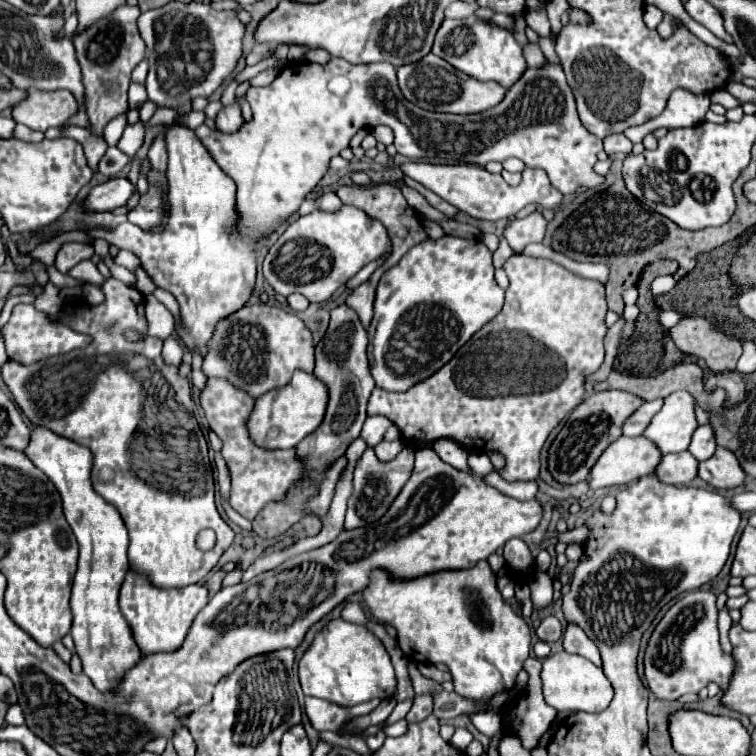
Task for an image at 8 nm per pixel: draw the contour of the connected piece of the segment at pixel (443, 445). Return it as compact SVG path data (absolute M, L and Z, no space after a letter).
M440 439L433 444L433 450L444 462L459 470L469 471L467 466L469 453L457 442L451 439Z

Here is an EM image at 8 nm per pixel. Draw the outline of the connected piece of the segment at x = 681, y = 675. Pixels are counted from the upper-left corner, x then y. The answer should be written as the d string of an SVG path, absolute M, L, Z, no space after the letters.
M693 590L675 602L657 624L645 652L645 678L657 698L677 700L683 694L699 692L709 682L715 682L721 692L727 692L735 672L735 658L721 650L715 600L715 594L709 590Z

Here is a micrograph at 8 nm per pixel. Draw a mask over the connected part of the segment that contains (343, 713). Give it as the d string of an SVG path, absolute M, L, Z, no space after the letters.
M305 698L305 714L313 722L315 730L331 730L337 732L345 722L349 722L355 716L369 714L375 706L379 704L379 699L373 699L371 702L357 704L355 708L339 708L337 704L331 704L327 700L319 698Z

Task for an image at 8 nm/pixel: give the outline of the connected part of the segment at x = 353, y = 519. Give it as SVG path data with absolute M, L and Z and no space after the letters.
M367 448L361 456L361 460L357 462L355 468L355 478L353 478L353 494L347 502L347 516L345 516L345 528L353 530L353 528L361 528L367 524L373 524L379 520L379 516L383 516L389 506L393 504L395 496L401 492L403 484L409 480L411 472L413 472L413 448L403 448L395 460L389 462L381 462L373 448Z

